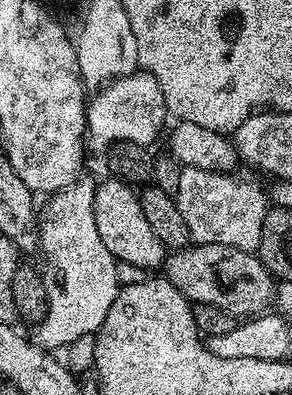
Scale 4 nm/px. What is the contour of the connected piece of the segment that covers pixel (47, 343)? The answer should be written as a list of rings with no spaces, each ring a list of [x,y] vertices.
[[[81,178],[61,192],[47,197],[48,205],[42,208],[38,220],[39,247],[44,248],[52,268],[56,271],[56,289],[48,293],[48,309],[45,316],[30,332],[37,347],[45,350],[67,349],[78,338],[99,332],[110,306],[114,306],[116,293],[122,280],[116,277],[118,261],[106,250],[98,235],[96,221],[96,184]]]

